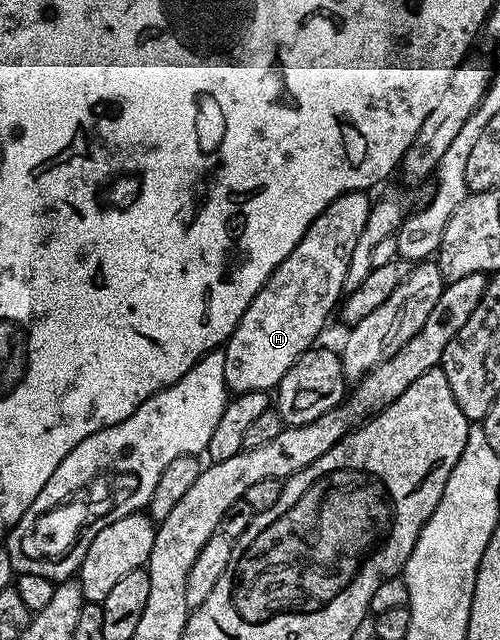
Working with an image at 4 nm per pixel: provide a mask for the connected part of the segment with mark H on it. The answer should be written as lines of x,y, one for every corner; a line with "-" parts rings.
365,191
345,192
340,194
325,208
308,226
304,238
300,238
298,245
276,266
276,270
264,282
264,286
252,298
248,310
240,318
236,330
224,345
224,378
227,389
231,393
240,392
270,392
277,389
278,384
292,370
292,366
310,348
315,347
318,335
330,316
330,311
339,307
343,299
344,278
348,274
348,262
352,258
352,250
356,250
356,242
364,225
368,222
368,214
372,207
372,200

